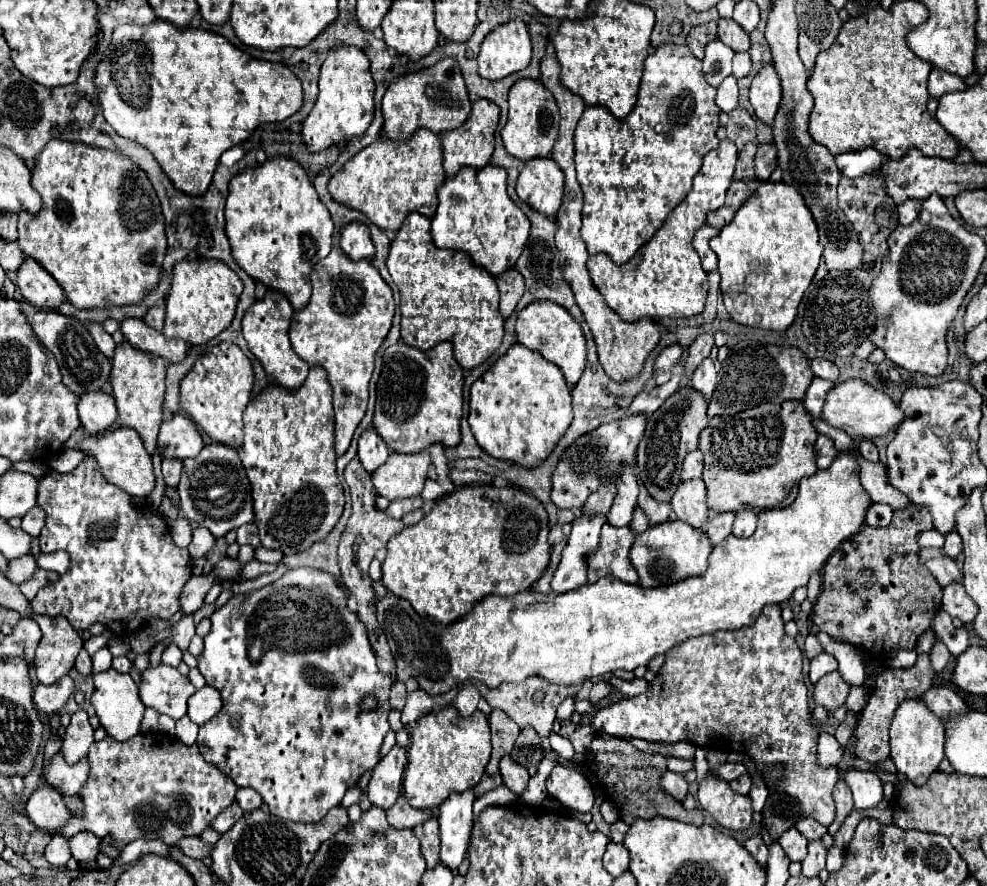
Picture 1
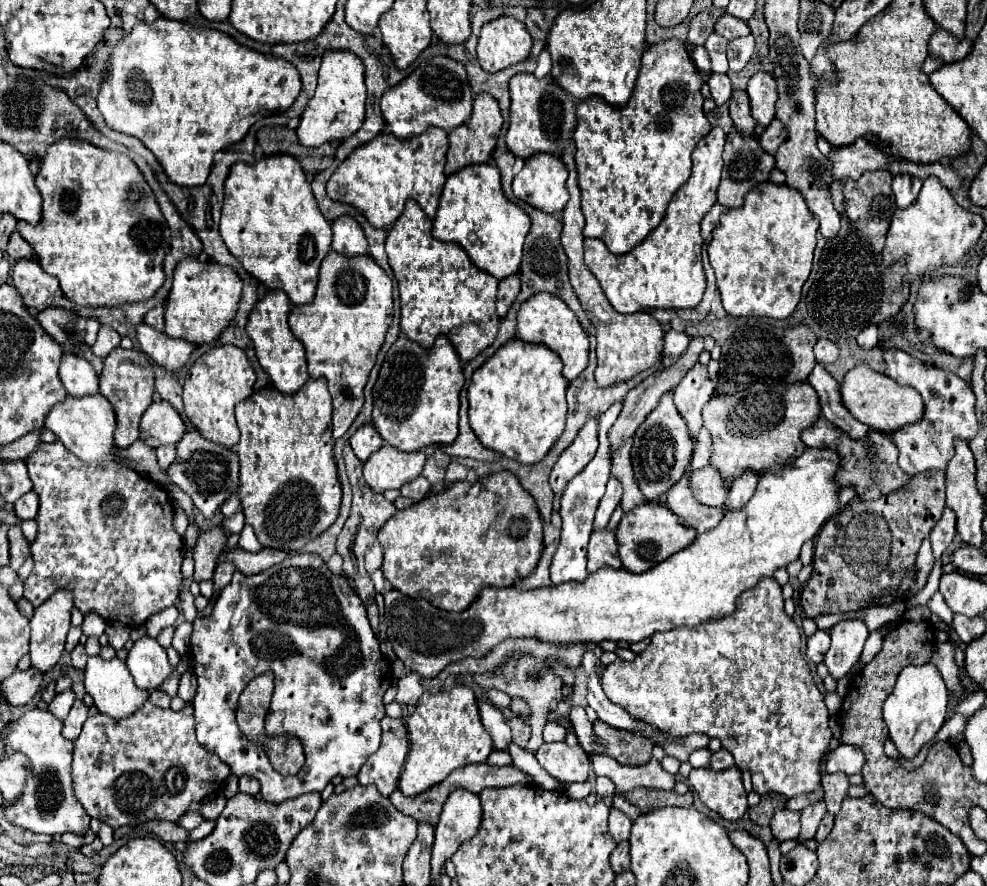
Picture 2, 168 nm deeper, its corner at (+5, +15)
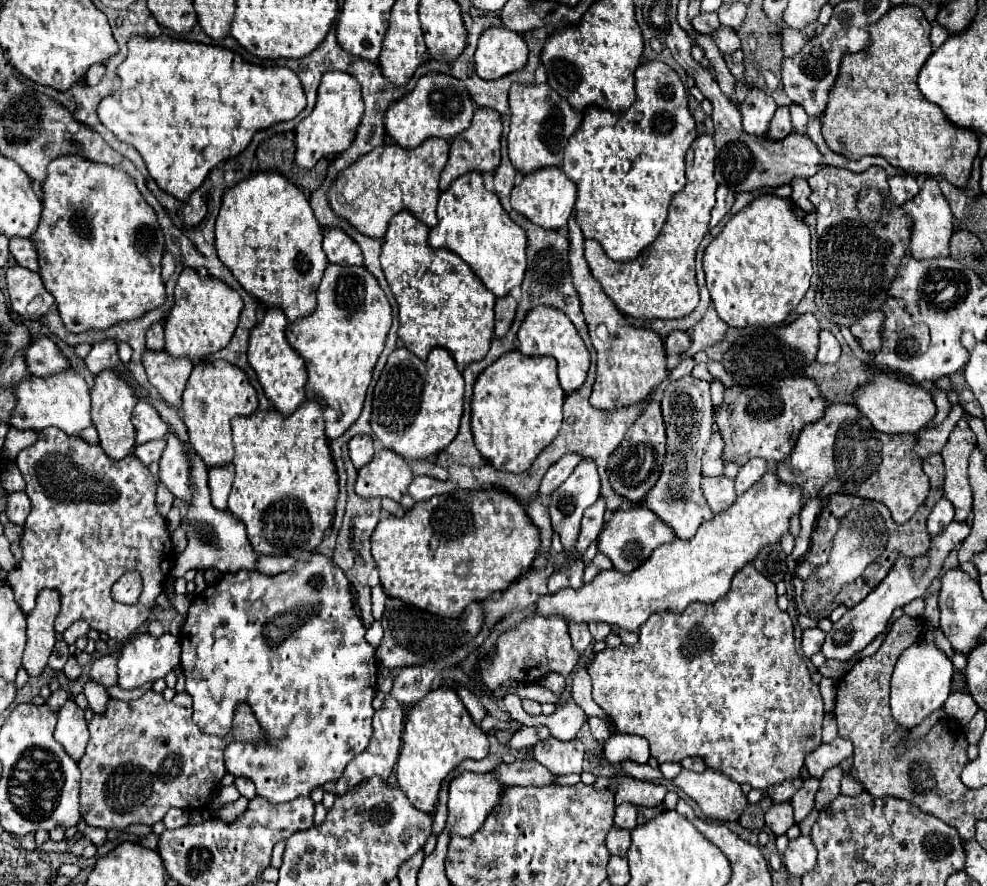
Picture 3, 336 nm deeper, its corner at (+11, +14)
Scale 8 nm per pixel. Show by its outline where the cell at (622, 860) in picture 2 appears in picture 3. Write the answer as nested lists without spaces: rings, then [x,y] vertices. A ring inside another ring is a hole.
[[[612,827],[610,835],[606,837],[606,847],[608,847],[610,855],[626,857],[626,851],[630,847],[630,831],[620,829],[620,827]]]

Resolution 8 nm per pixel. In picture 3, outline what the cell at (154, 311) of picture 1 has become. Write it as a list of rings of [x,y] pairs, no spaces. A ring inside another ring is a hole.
[[[154,323],[150,325],[150,329],[146,331],[146,349],[164,349],[164,331],[162,331],[162,323]]]

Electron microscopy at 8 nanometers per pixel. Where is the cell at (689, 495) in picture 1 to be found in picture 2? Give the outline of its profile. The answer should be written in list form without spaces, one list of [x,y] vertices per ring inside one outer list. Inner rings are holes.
[[[714,466],[692,472],[692,490],[694,496],[706,506],[724,506],[728,498],[730,484],[722,480],[720,472]]]

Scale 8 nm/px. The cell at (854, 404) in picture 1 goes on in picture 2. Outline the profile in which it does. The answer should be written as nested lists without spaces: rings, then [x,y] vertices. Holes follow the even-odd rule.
[[[866,364],[856,366],[846,374],[840,392],[844,406],[852,412],[852,416],[880,432],[896,432],[908,424],[920,422],[920,418],[924,416],[924,400],[912,386],[902,386],[890,376],[874,372]]]

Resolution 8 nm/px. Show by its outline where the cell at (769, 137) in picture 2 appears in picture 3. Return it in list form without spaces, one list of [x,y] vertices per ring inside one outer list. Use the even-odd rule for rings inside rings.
[[[778,107],[772,121],[770,121],[770,129],[766,133],[768,139],[784,139],[788,133],[792,131],[792,125],[790,125],[790,111],[788,107]]]

